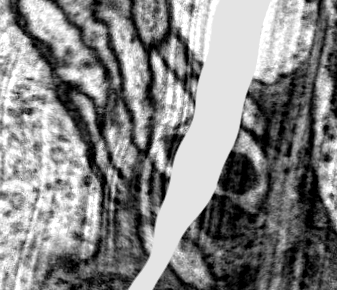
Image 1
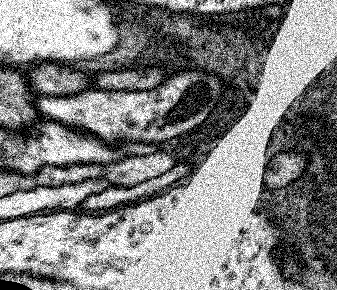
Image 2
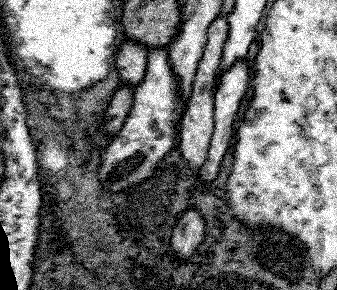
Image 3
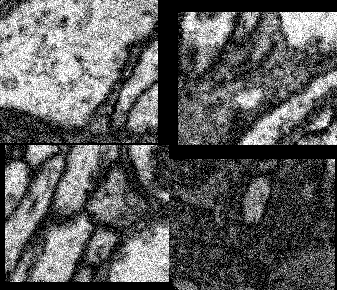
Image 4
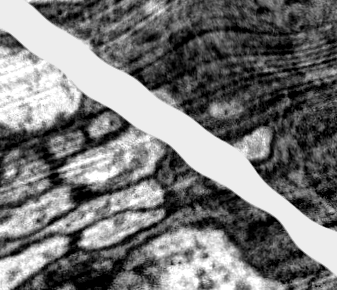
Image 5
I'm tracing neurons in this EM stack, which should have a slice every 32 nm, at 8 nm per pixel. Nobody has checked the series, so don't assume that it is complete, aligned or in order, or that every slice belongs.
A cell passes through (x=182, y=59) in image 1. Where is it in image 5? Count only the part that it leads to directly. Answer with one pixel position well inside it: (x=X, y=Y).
(x=60, y=146)

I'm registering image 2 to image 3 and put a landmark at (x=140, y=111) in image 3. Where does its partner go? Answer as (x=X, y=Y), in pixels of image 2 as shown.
(x=113, y=104)

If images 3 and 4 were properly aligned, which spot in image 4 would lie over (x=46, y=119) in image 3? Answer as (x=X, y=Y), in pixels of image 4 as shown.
(x=276, y=81)

